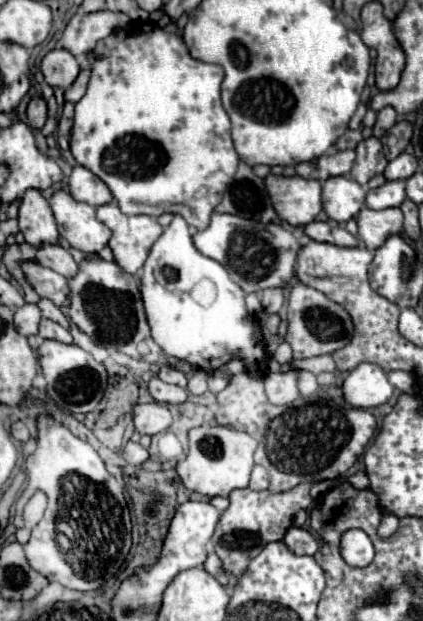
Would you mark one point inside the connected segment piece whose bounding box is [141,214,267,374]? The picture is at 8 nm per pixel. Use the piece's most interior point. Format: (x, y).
(196, 313)

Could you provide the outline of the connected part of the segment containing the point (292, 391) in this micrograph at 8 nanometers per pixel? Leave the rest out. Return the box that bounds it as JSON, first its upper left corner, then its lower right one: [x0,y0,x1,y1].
[265,370,299,406]

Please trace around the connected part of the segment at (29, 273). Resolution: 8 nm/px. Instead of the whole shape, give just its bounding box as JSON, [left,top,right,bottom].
[21,260,67,306]

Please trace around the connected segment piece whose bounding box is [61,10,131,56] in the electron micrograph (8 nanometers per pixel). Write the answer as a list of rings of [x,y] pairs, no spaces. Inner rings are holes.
[[[101,10],[101,12],[91,12],[91,14],[75,14],[63,36],[61,36],[61,46],[69,50],[73,56],[87,54],[99,38],[105,38],[107,34],[127,26],[131,20],[123,12],[111,12],[111,10]]]

